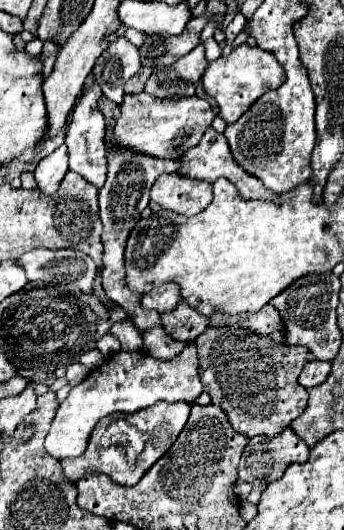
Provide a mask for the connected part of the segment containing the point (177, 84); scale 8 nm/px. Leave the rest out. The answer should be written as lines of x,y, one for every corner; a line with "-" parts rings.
200,43
188,55
180,57
176,63
156,65
146,81
144,91
152,97
162,97
162,99
190,97
194,95
196,85
200,83
206,63
208,61
204,57
204,45

